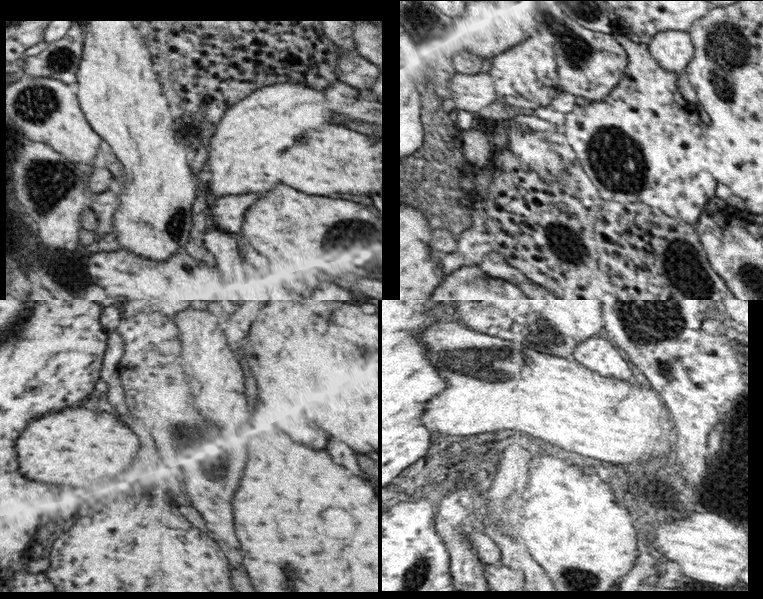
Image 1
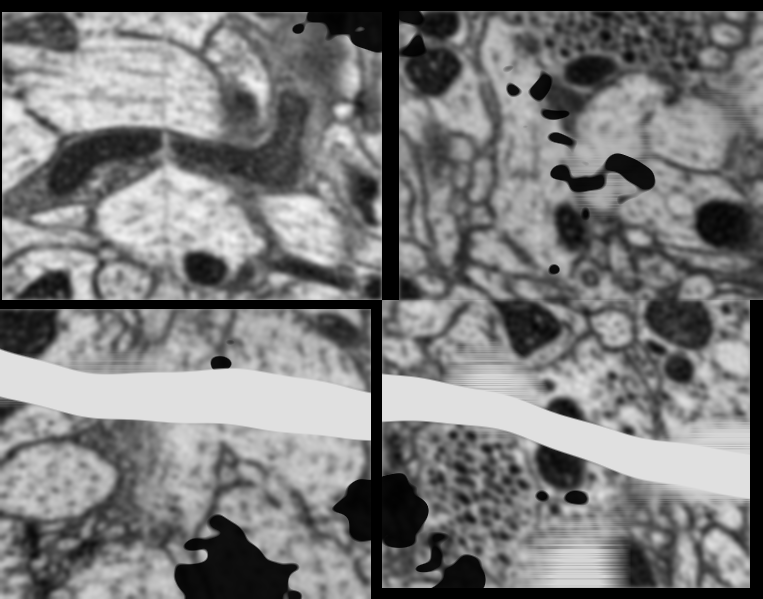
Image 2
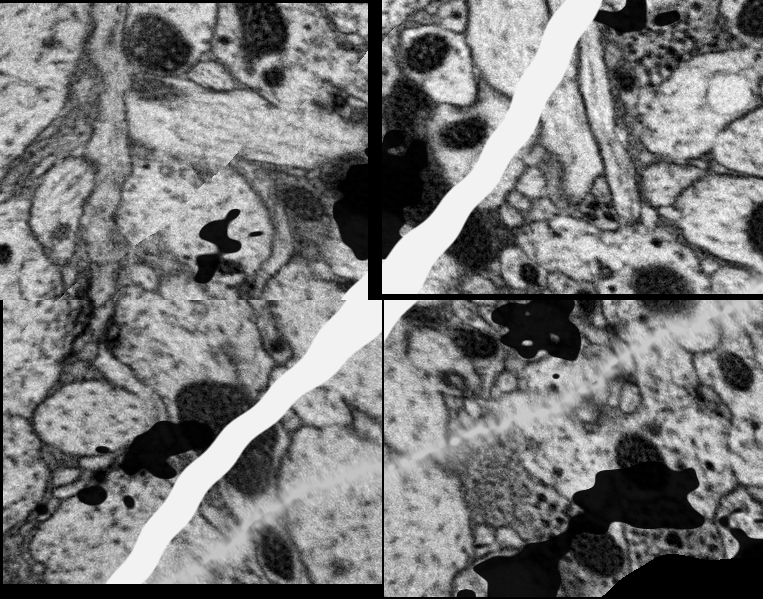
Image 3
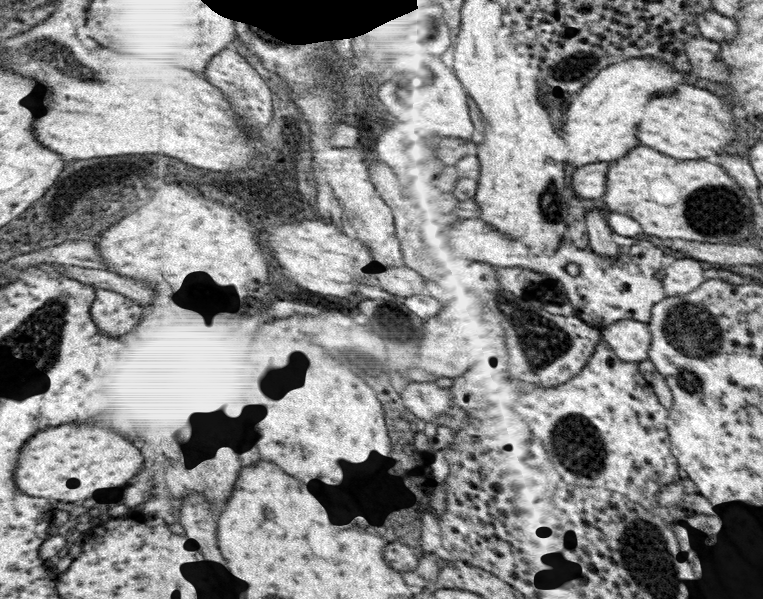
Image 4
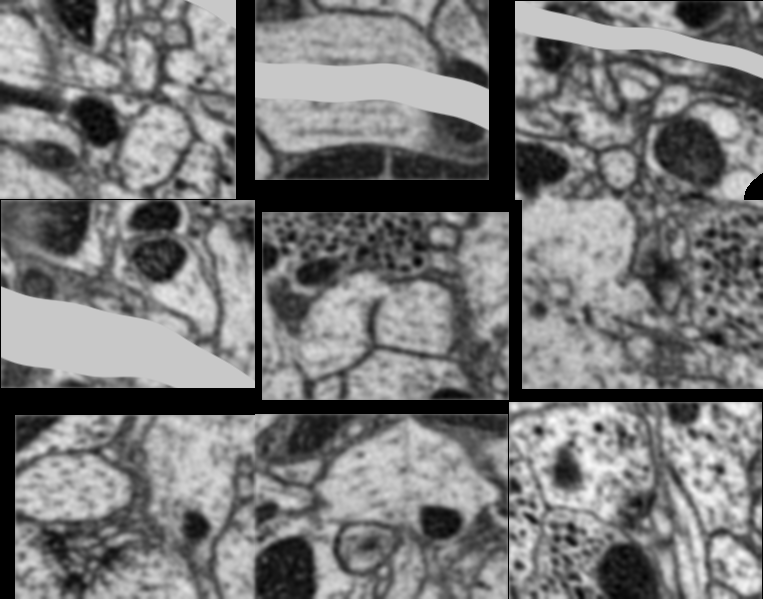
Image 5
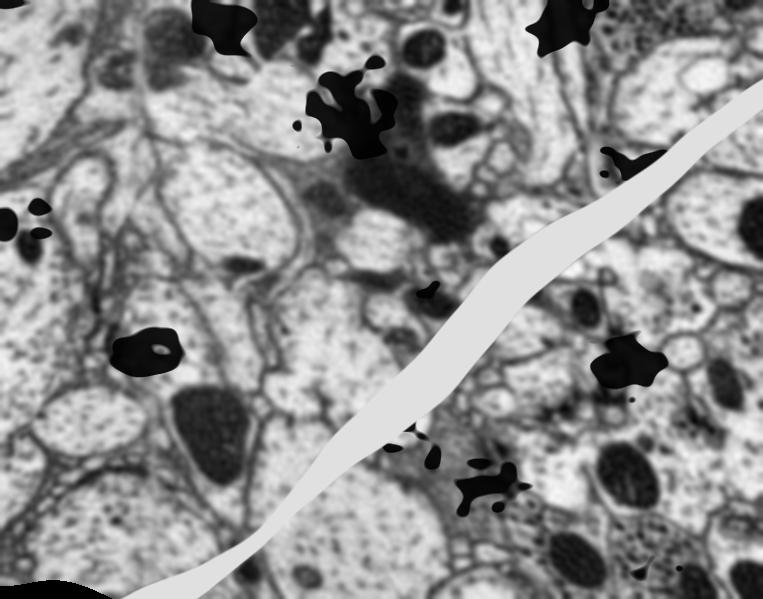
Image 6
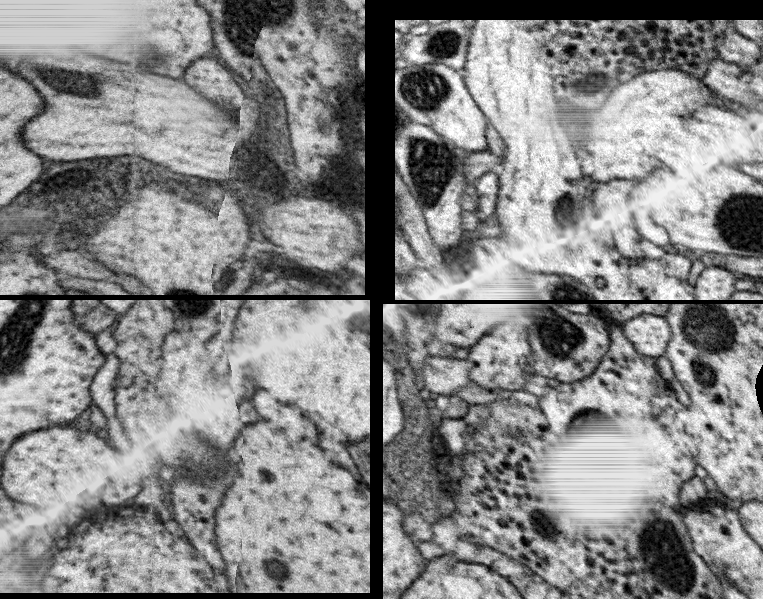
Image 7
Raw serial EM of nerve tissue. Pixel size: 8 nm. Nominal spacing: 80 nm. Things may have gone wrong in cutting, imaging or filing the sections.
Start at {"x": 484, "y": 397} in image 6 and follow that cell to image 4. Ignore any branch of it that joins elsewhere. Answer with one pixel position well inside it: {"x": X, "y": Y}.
{"x": 427, "y": 400}

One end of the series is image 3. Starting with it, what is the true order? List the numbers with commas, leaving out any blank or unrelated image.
3, 6, 1, 7, 4, 2, 5

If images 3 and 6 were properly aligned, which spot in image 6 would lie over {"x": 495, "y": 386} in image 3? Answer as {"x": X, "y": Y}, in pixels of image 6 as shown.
{"x": 488, "y": 382}

